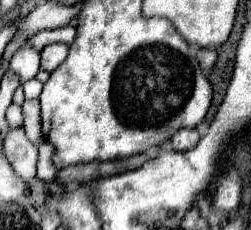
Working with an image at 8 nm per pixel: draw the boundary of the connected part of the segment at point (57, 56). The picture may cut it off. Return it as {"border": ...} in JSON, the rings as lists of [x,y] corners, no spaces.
{"border":[[[49,44],[41,50],[41,68],[47,72],[53,72],[67,56],[67,46],[65,44]]]}

